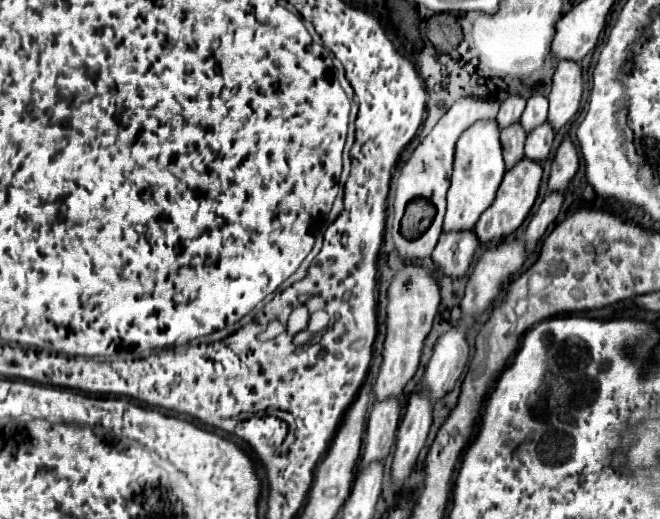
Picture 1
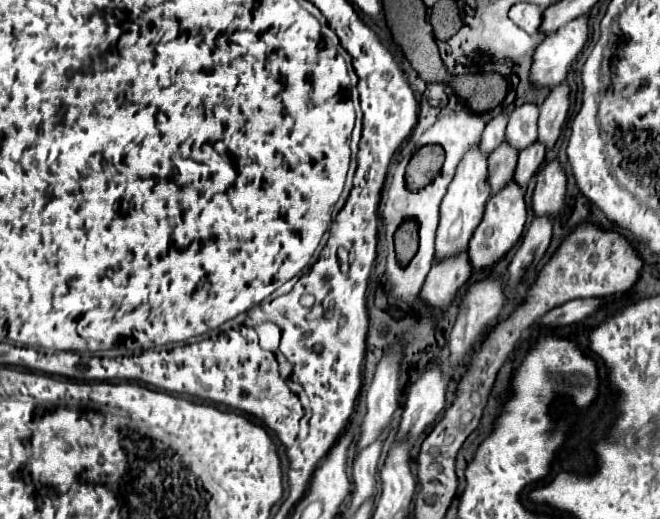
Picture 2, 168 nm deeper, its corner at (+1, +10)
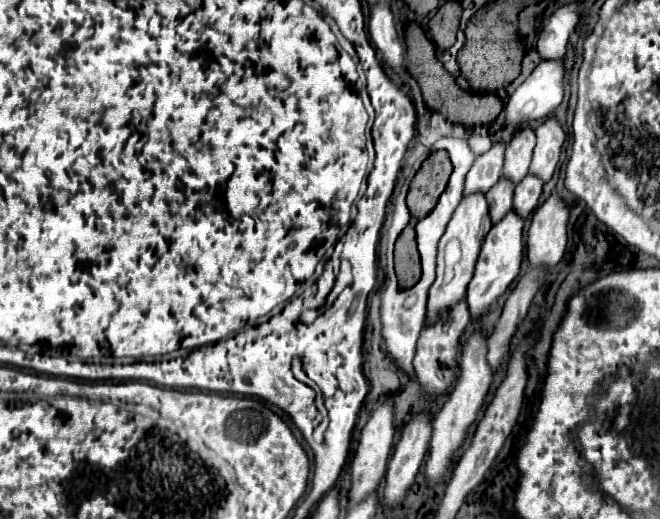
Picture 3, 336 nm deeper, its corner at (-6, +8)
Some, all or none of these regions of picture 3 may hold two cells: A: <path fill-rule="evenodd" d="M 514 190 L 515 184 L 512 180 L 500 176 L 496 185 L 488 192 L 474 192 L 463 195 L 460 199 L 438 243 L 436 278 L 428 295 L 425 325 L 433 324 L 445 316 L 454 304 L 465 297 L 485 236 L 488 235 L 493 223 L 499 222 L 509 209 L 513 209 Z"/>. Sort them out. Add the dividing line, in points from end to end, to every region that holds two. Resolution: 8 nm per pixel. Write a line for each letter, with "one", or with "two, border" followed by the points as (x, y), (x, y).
A: two, border (485, 193), (488, 208), (492, 223)

